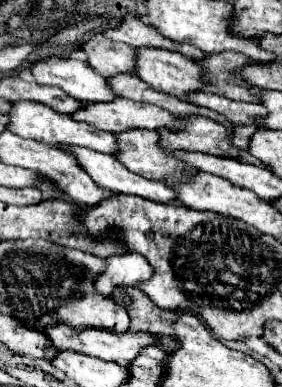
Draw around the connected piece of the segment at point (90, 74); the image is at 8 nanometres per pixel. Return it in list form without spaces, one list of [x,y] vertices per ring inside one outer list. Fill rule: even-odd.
[[[48,59],[32,65],[32,77],[40,85],[56,85],[84,103],[106,103],[118,95],[110,89],[108,79],[100,77],[86,61]]]

